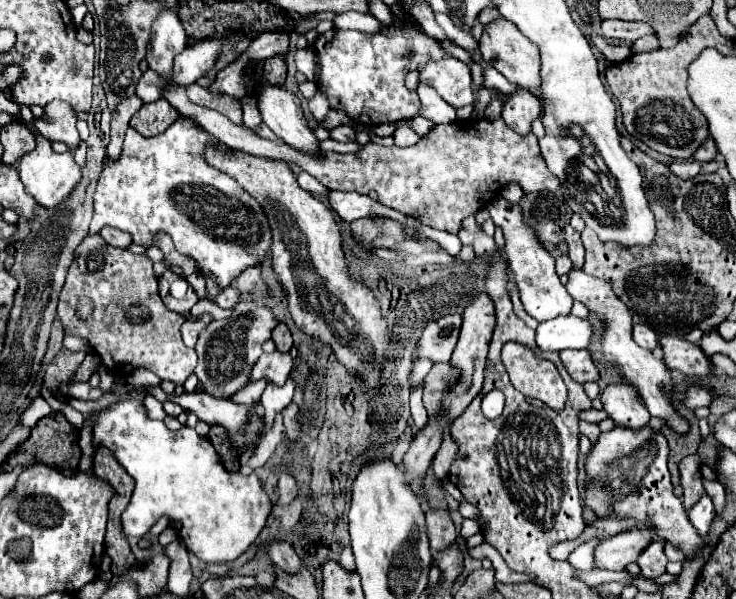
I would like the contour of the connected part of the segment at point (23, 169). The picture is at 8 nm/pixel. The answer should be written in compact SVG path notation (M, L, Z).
M35 134L35 142L37 142L35 150L25 154L21 158L21 162L19 162L19 168L17 168L19 178L21 178L23 186L25 186L25 192L31 194L43 208L55 208L61 202L65 202L71 196L73 188L79 184L81 168L75 164L75 160L73 160L73 156L69 152L65 152L65 154L53 152L51 144L49 144L49 140L45 136Z

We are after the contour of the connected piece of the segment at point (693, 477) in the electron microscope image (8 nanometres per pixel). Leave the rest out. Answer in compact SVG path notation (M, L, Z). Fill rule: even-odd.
M693 454L681 460L679 464L679 472L681 472L681 486L683 486L683 502L685 508L689 510L689 506L693 506L693 502L697 502L697 498L701 498L704 494L704 487L701 483L702 475L699 474L697 468L701 468L701 456Z

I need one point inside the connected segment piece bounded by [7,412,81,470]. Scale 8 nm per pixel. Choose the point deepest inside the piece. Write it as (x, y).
(53, 441)

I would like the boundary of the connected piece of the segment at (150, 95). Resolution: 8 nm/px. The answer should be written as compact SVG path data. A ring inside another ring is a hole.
M147 70L147 72L141 76L135 94L139 94L139 98L141 98L145 104L147 104L147 102L155 102L155 100L161 98L161 86L163 86L163 84L165 84L165 80L161 82L161 78L159 78L157 74L153 74L153 70Z

